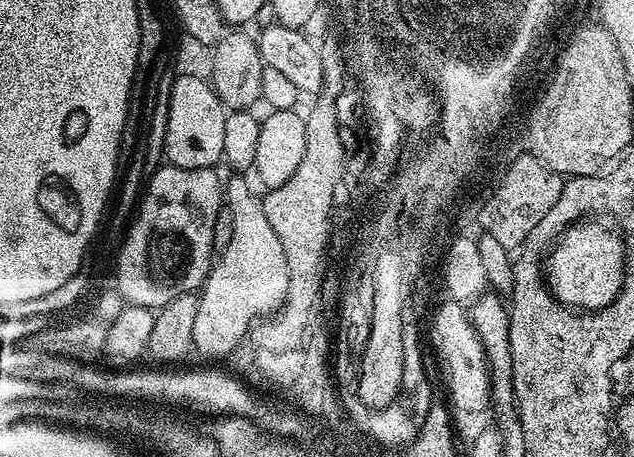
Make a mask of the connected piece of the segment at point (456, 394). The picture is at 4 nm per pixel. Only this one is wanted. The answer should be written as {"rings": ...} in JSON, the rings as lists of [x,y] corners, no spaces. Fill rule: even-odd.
{"rings":[[[453,299],[442,303],[430,325],[430,341],[434,344],[433,356],[437,360],[441,380],[446,380],[446,389],[450,392],[449,404],[462,413],[482,413],[485,409],[487,412],[491,408],[490,368],[484,347],[472,327],[467,306]]]}

